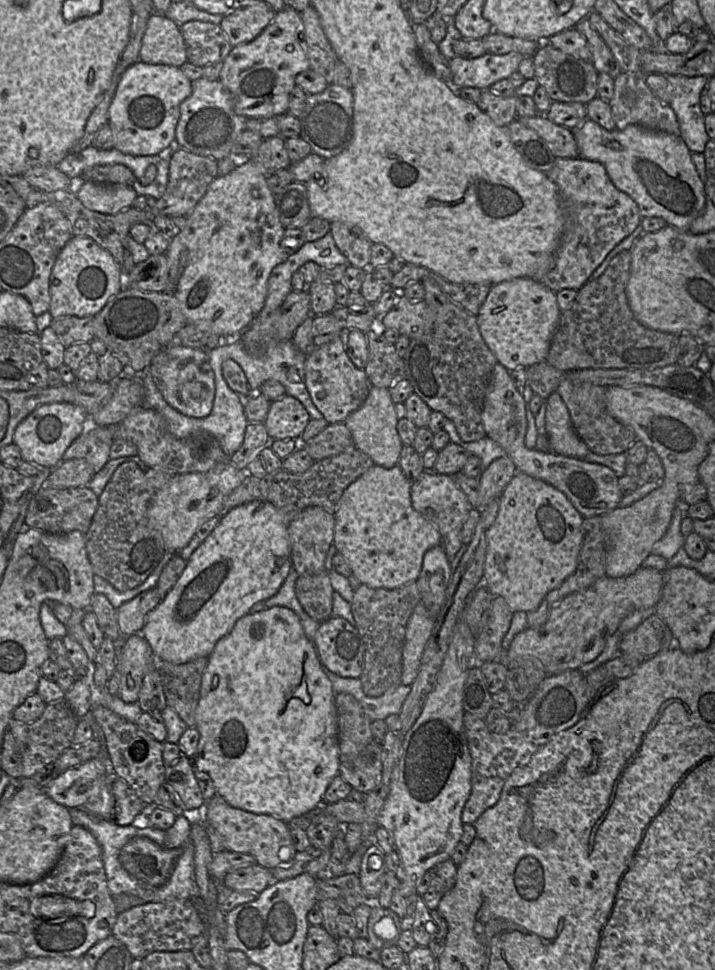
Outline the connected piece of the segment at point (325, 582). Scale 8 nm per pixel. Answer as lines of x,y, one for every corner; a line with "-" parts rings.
328,572
300,575
295,585
295,593
302,608
318,622
331,617
333,592

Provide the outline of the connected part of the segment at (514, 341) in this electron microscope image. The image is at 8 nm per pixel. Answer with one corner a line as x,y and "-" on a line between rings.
514,278
491,286
476,320
497,363
512,371
545,361
560,315
554,291
533,279

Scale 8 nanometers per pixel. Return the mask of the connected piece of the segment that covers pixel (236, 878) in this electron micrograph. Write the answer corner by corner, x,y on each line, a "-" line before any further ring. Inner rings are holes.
253,864
229,872
224,879
224,885
232,891
261,893
273,883
272,871

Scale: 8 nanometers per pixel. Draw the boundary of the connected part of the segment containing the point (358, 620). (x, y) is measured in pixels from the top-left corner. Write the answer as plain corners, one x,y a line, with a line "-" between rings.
416,581
391,590
374,589
365,584
361,584
354,590
350,604
355,627
365,645
364,667
360,679
363,691
367,696
379,697
390,688
401,685
406,626
414,608
420,601

